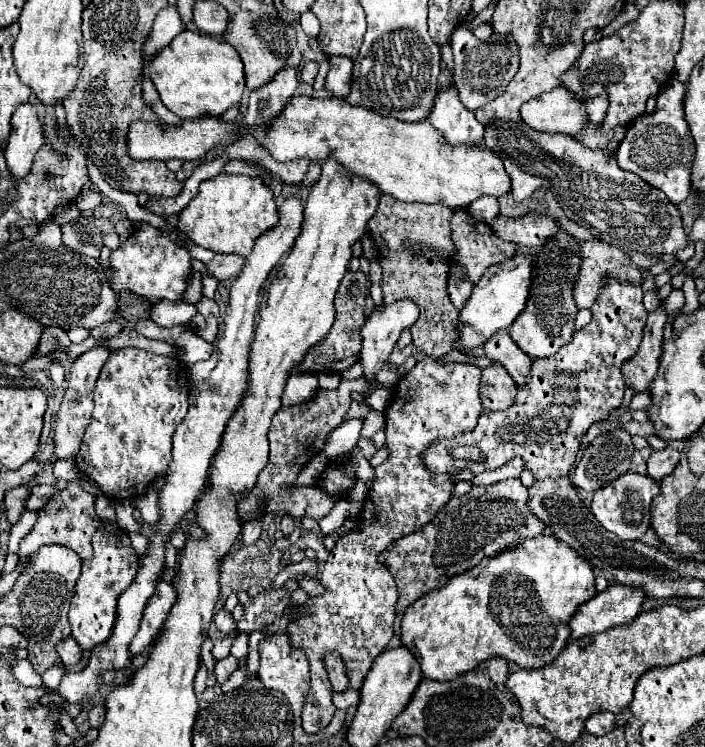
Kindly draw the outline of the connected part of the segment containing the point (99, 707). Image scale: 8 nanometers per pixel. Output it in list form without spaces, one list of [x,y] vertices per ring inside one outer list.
[[[94,704],[94,708],[90,710],[90,726],[92,728],[100,728],[102,722],[104,722],[104,714],[106,714],[106,708],[104,704]]]

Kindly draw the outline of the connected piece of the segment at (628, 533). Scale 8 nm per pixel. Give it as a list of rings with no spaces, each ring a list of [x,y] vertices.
[[[626,472],[612,484],[594,492],[590,510],[596,520],[622,540],[640,540],[650,528],[650,502],[660,494],[660,484],[650,476],[636,476],[636,472]]]

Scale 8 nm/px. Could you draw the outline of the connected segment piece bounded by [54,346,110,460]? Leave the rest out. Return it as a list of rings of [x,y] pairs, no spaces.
[[[98,346],[98,348],[92,348],[88,352],[84,352],[74,364],[72,364],[72,372],[70,372],[70,382],[68,382],[68,388],[64,392],[64,398],[62,398],[62,404],[60,404],[60,410],[56,412],[56,424],[54,424],[54,454],[56,458],[74,458],[78,448],[80,448],[80,440],[84,436],[84,430],[90,422],[90,414],[92,414],[92,408],[94,408],[94,402],[92,402],[92,390],[94,390],[94,384],[98,380],[98,374],[104,366],[104,362],[108,360],[110,356],[110,350],[104,348],[104,346]]]

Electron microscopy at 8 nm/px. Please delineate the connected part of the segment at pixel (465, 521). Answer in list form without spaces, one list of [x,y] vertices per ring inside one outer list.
[[[510,478],[490,486],[474,486],[468,494],[450,498],[434,520],[418,532],[396,540],[378,560],[388,566],[396,580],[400,594],[396,610],[404,610],[416,598],[444,586],[450,576],[466,572],[482,558],[510,550],[522,540],[542,534],[542,530],[544,522],[528,512],[528,486],[524,486],[520,478]]]

